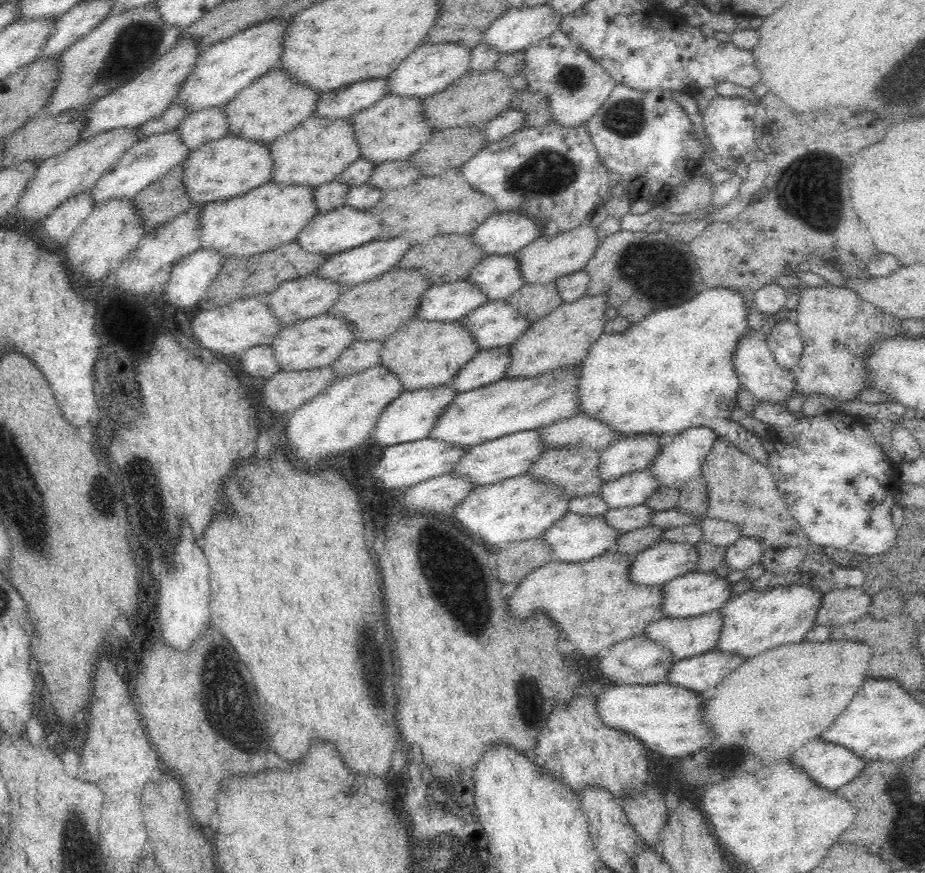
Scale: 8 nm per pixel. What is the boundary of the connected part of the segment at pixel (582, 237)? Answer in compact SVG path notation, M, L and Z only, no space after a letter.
M589 224L577 226L554 236L538 237L514 255L518 261L520 278L526 285L544 284L582 270L588 260L594 256L600 240L601 238L596 234L596 228L590 227Z

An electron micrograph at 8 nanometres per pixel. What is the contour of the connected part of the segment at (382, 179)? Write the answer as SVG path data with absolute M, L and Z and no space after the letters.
M386 161L377 164L368 178L368 183L384 192L405 188L409 183L419 178L420 171L410 165L410 161Z

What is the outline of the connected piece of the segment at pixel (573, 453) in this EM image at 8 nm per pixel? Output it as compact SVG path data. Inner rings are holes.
M556 448L556 450L548 450L538 459L534 460L534 464L526 470L526 475L530 475L542 483L554 483L564 492L562 495L566 499L582 498L583 496L594 495L598 493L600 486L603 485L600 479L601 452L589 450L588 448Z

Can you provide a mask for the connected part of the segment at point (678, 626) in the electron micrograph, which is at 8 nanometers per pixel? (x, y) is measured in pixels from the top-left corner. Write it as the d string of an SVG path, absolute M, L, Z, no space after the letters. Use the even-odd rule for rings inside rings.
M720 609L690 618L664 617L648 623L644 636L666 645L674 661L712 651L722 630Z

